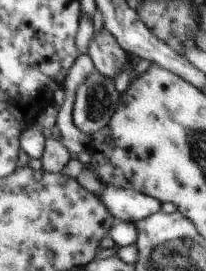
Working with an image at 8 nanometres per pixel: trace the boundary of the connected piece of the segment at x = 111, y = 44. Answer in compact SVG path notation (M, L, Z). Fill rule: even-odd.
M104 27L104 31L100 33L95 33L89 54L95 61L97 69L114 80L122 71L126 71L130 61L130 55L108 27Z

